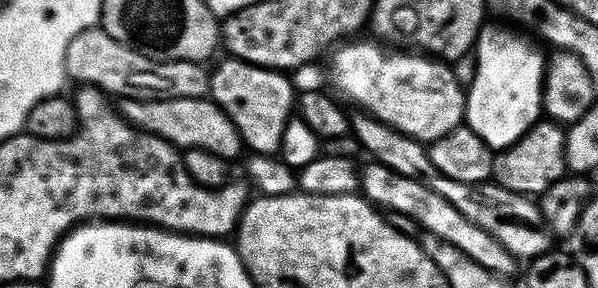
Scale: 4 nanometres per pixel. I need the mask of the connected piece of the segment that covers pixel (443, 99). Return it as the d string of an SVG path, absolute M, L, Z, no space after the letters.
M356 41L341 44L333 48L332 53L332 81L336 84L335 92L345 102L353 101L356 107L367 111L379 121L386 122L391 129L397 129L408 137L415 137L417 141L431 143L454 131L466 117L466 89L451 73L449 66L439 59L428 55L421 55L416 51L392 51L387 53L379 44L368 41Z

